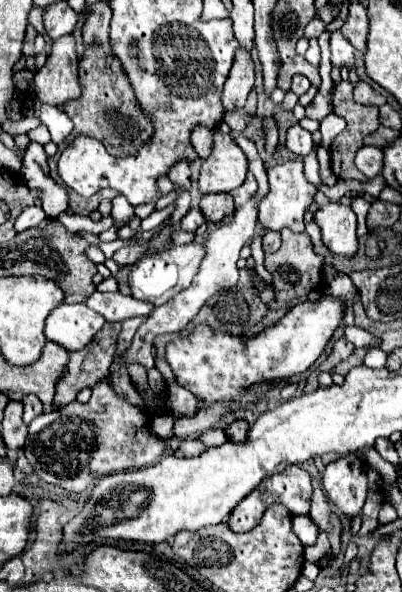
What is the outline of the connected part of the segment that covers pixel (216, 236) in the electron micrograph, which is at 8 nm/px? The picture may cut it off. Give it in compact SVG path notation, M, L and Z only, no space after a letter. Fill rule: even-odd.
M251 198L251 202L247 202L245 206L235 210L235 216L229 224L213 230L209 234L209 238L203 242L205 246L205 258L201 262L199 272L195 274L191 286L187 290L181 290L179 294L175 294L175 298L171 298L171 302L159 306L153 310L153 314L145 320L145 324L139 326L131 348L127 350L125 362L139 362L145 368L153 368L153 338L159 334L171 334L171 332L181 332L199 312L199 308L219 290L231 288L237 284L239 280L239 270L237 270L237 260L239 260L239 252L241 248L255 236L255 224L257 224L257 204L255 198Z

